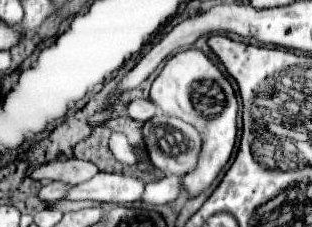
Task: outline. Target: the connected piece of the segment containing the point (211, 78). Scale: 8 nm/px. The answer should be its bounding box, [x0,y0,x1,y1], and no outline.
[151,49,237,195]

